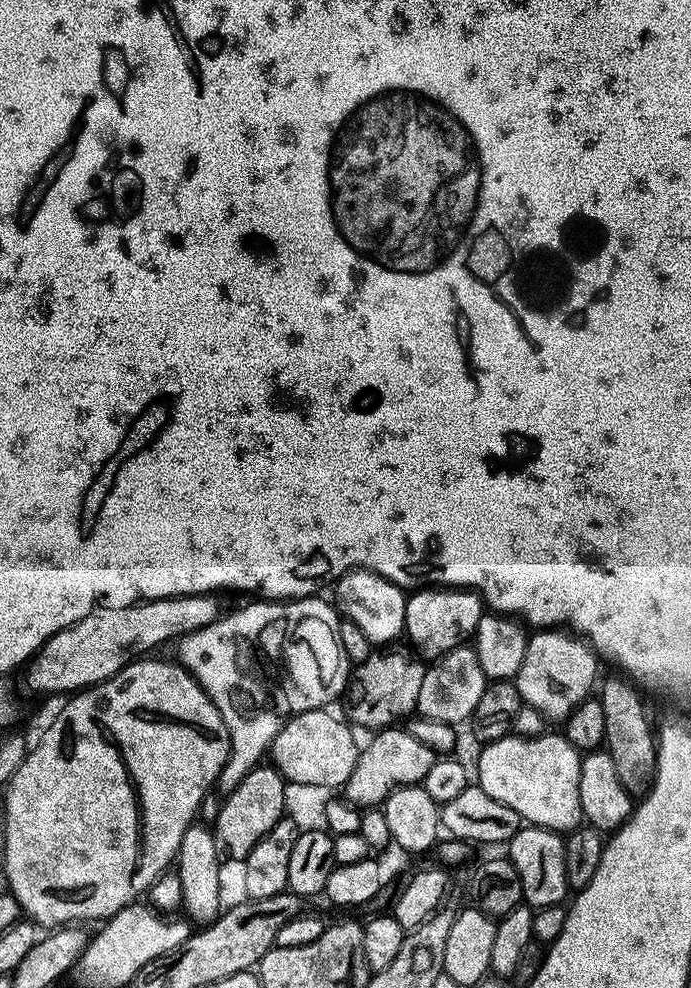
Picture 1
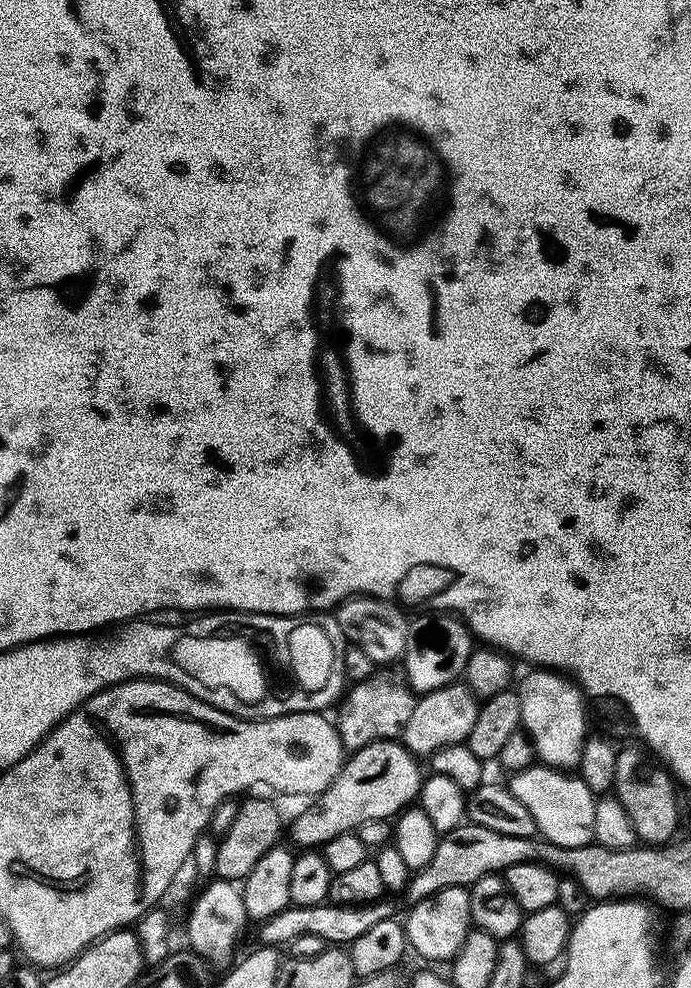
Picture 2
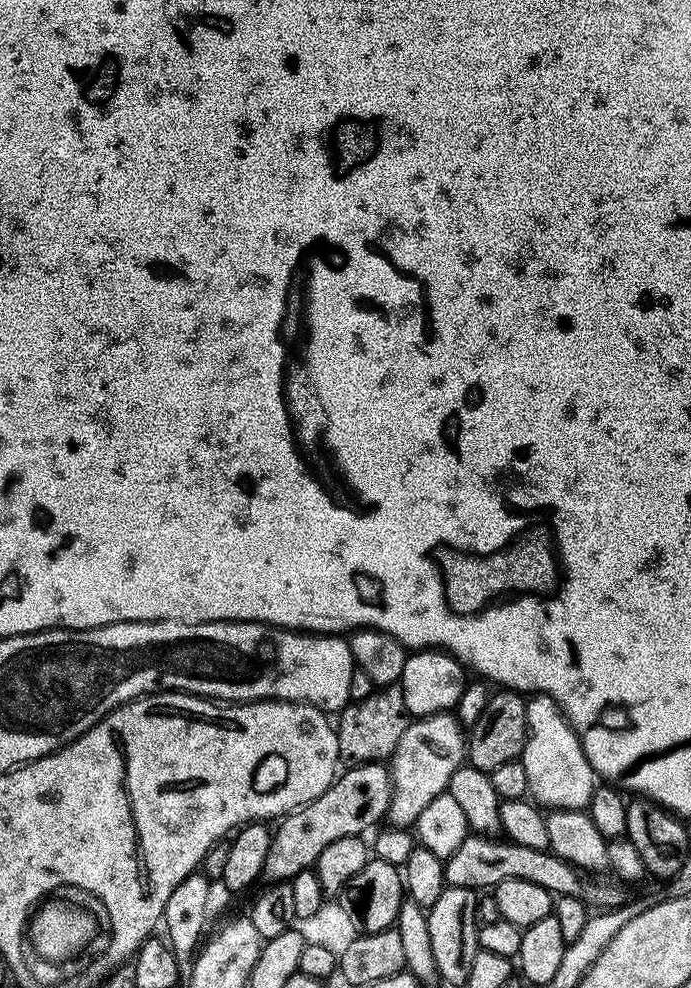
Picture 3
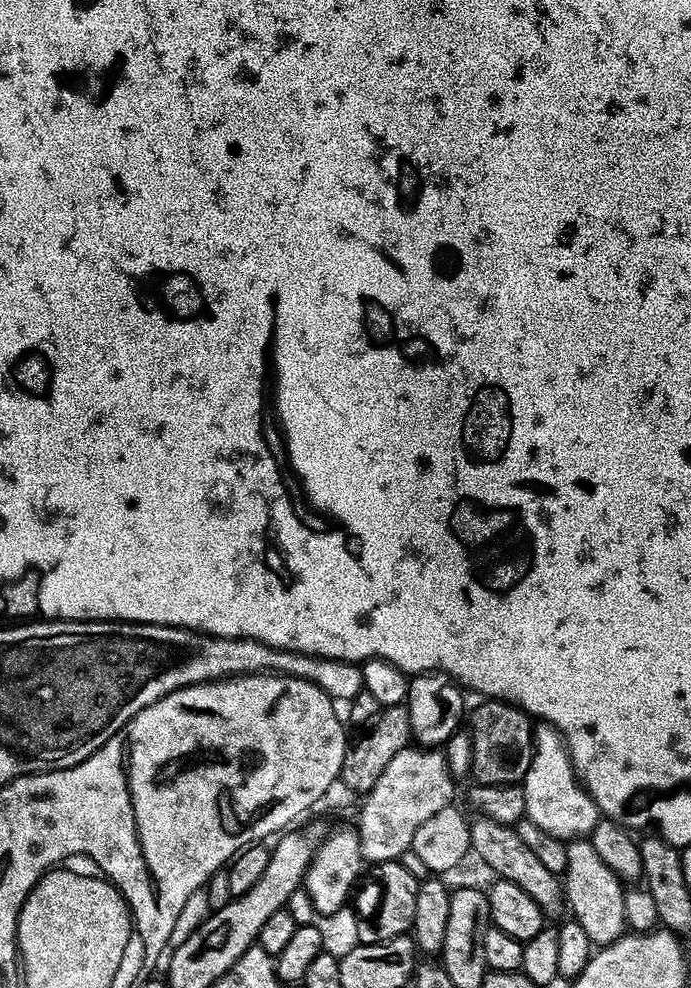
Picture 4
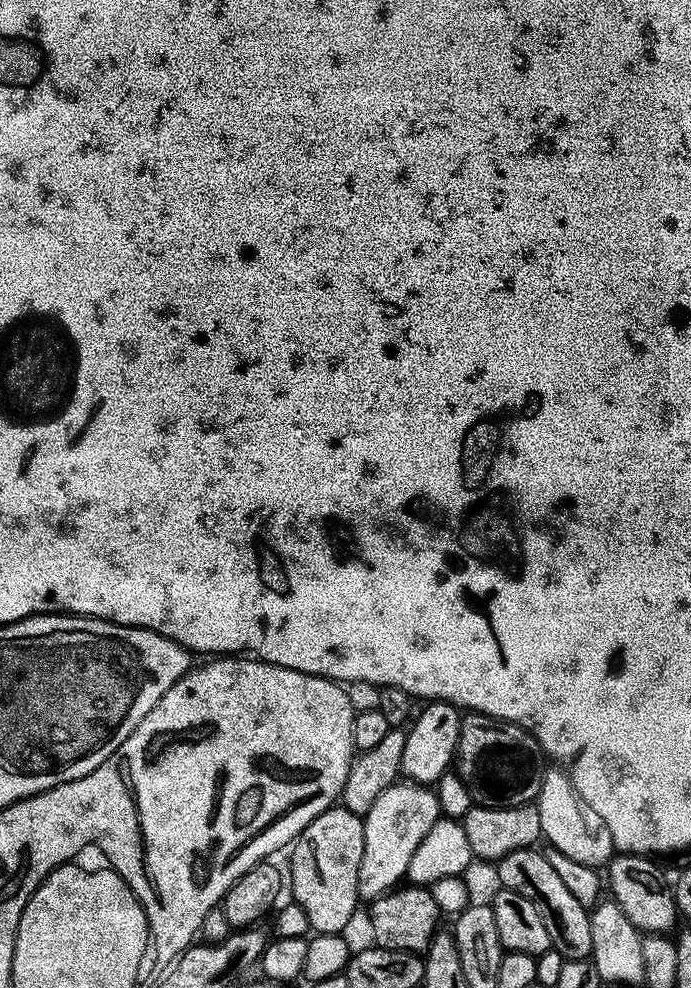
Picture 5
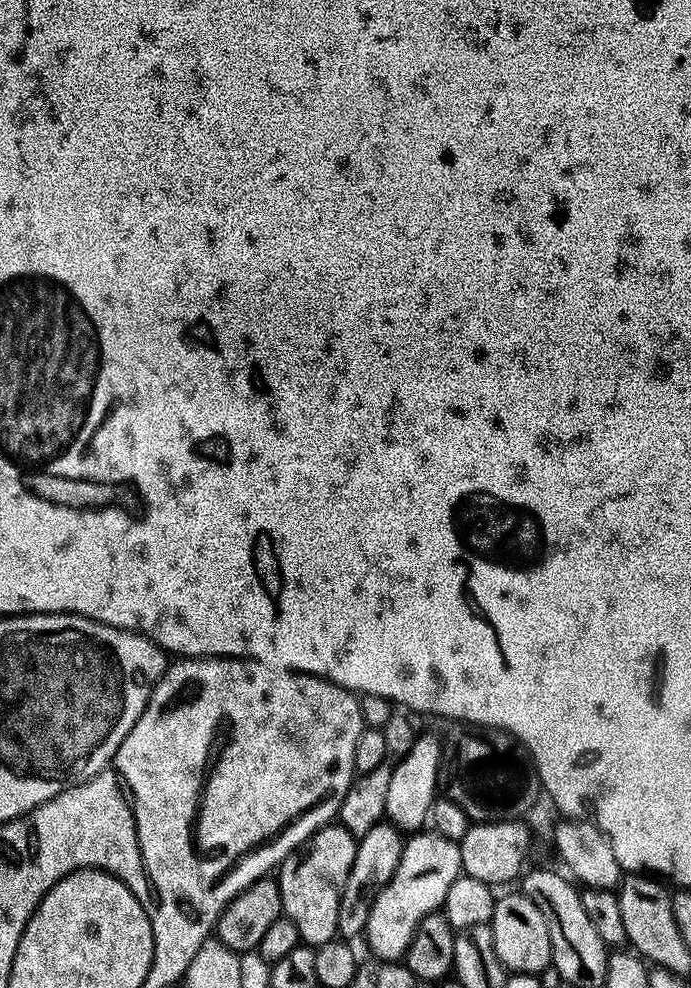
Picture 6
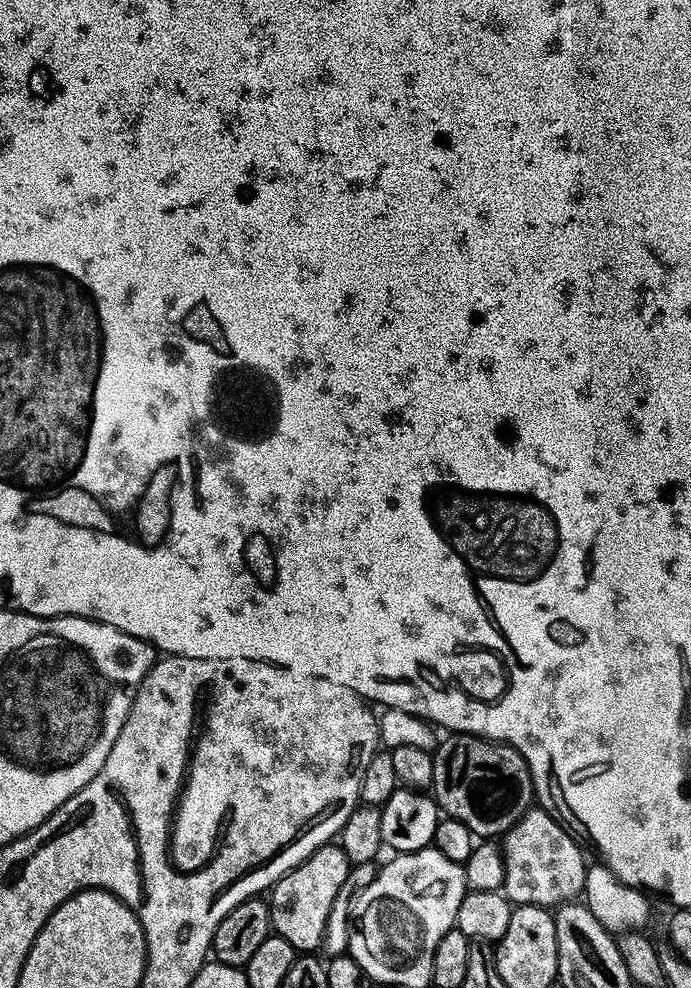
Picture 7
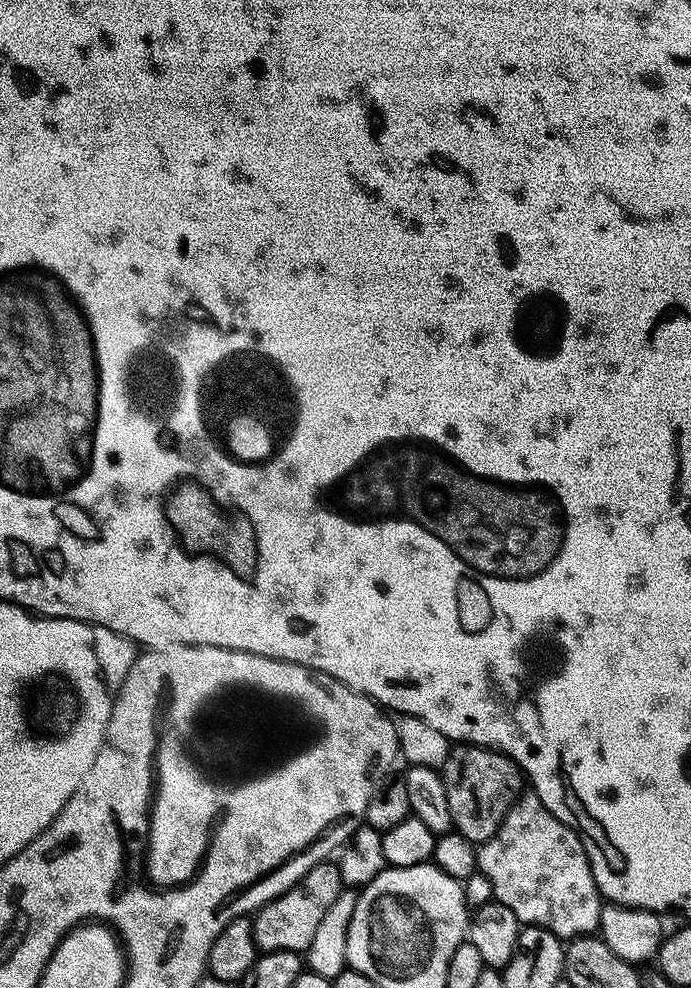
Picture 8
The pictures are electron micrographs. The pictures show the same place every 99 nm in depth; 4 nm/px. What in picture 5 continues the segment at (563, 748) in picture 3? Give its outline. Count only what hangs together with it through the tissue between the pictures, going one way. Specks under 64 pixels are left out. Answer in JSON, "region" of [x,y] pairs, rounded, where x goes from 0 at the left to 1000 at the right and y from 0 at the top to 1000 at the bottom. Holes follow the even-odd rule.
{"region":[[[789,780],[787,795],[776,817],[781,824],[784,845],[797,857],[822,866],[825,870],[861,881],[884,873],[891,864],[887,844],[883,843],[881,837],[871,832],[871,828],[847,820],[834,803],[834,798],[828,795],[828,786],[821,780]]]}

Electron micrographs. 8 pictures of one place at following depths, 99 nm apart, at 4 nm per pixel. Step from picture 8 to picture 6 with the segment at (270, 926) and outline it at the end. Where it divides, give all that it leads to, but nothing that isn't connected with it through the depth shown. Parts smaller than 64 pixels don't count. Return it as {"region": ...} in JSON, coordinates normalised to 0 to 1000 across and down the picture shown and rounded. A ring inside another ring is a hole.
{"region":[[[476,836],[427,861],[405,876],[402,894],[408,905],[411,927],[430,939],[441,956],[459,962],[485,952],[491,943],[491,918],[495,917],[496,899],[512,880],[518,850],[507,840]]]}

